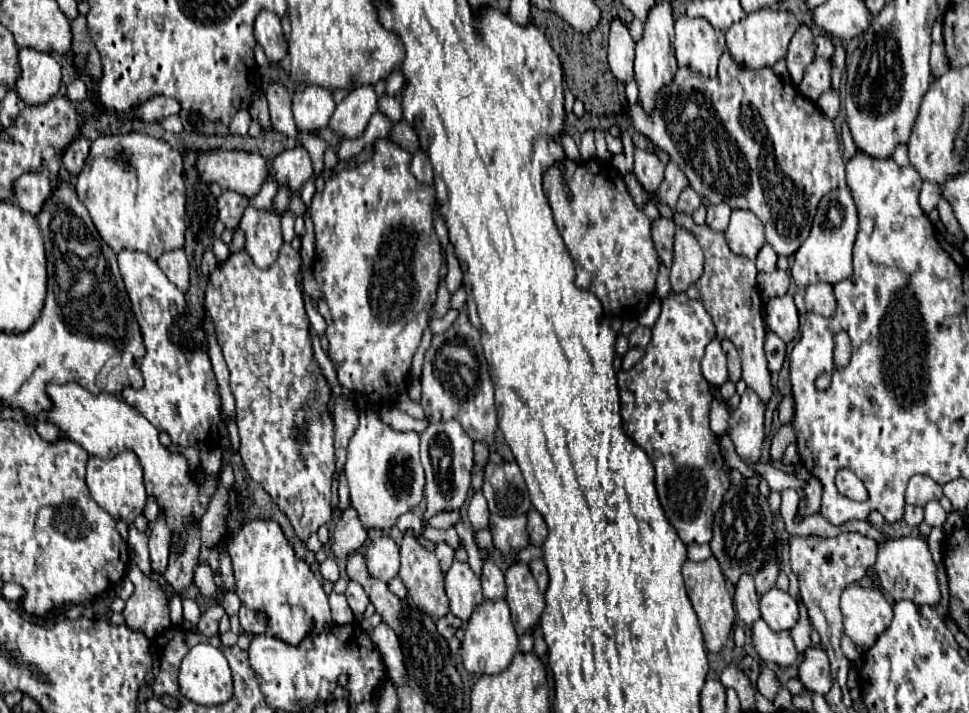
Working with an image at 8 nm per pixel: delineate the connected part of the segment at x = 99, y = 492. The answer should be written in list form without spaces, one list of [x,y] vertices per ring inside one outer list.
[[[133,451],[119,453],[113,459],[89,457],[87,487],[99,507],[103,507],[111,517],[121,519],[125,523],[133,523],[143,513],[143,507],[147,503],[147,493],[145,493],[145,485],[143,485],[143,471],[141,471],[139,459]]]

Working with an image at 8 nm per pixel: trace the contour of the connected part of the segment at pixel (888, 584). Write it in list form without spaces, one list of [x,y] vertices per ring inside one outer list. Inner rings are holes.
[[[899,537],[879,543],[875,571],[881,581],[881,589],[887,597],[901,601],[909,599],[919,605],[937,605],[941,601],[941,589],[937,581],[937,565],[931,557],[927,541],[923,537]]]

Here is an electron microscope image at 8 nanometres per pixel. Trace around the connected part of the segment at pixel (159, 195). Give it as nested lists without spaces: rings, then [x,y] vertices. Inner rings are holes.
[[[145,133],[101,135],[91,143],[89,159],[75,183],[101,239],[115,251],[143,251],[151,259],[181,249],[185,239],[183,159],[167,141]]]

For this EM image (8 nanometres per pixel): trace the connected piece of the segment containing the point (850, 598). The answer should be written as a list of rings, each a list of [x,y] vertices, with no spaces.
[[[849,585],[841,593],[841,613],[845,635],[849,635],[863,653],[893,619],[893,607],[885,595],[879,589],[865,589],[859,585]]]

